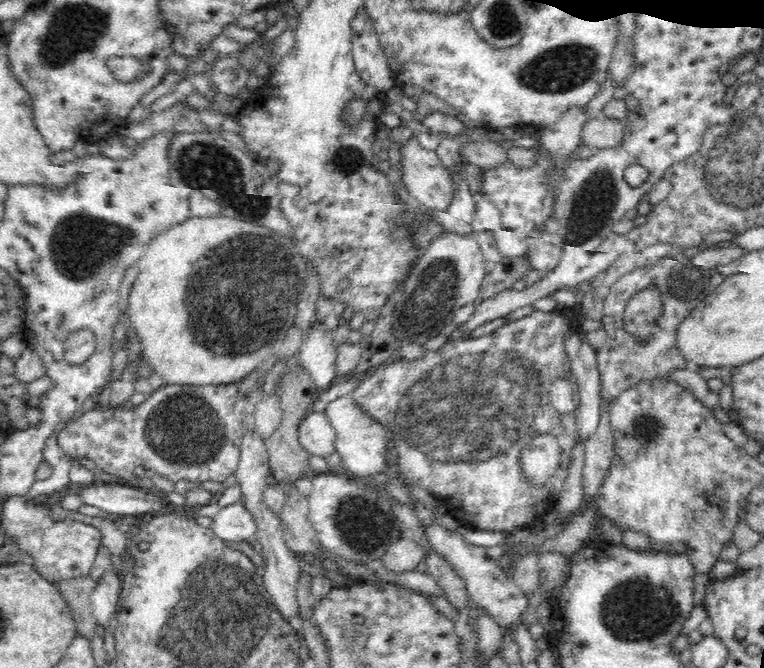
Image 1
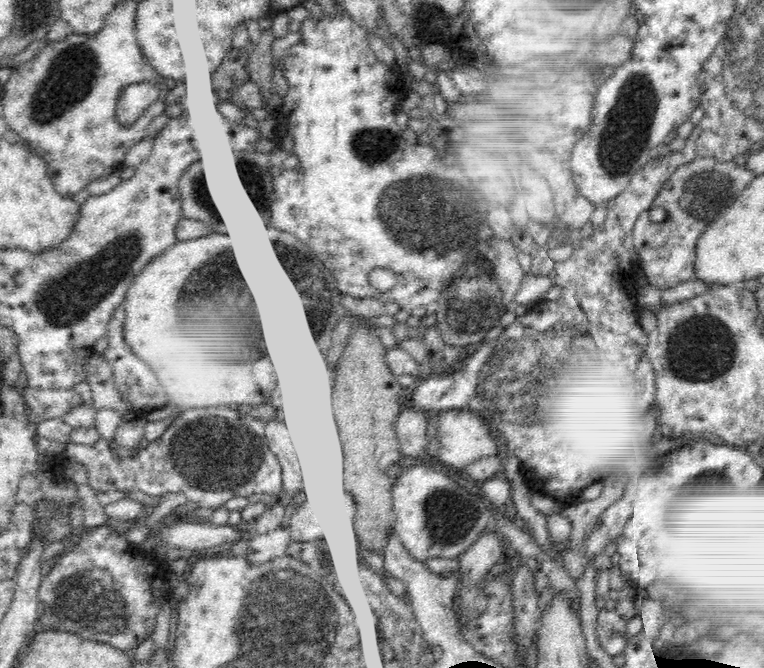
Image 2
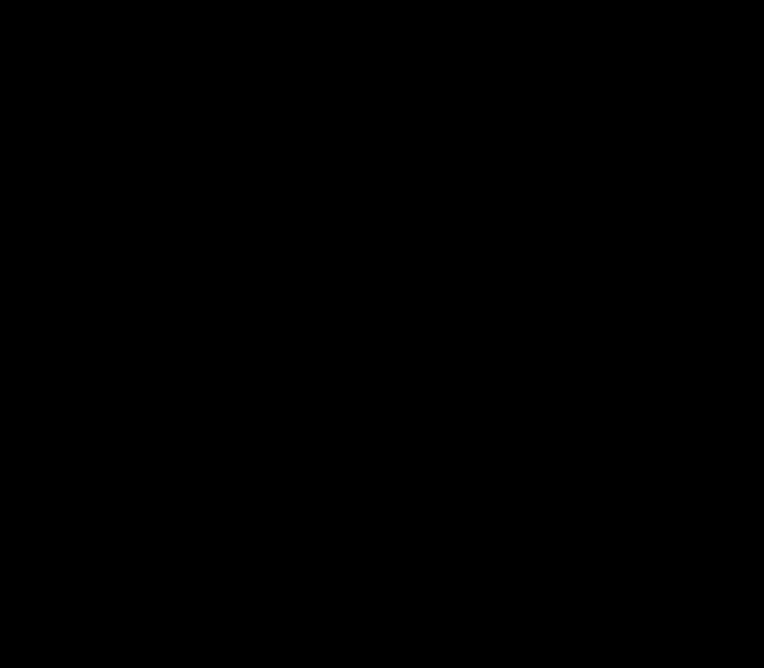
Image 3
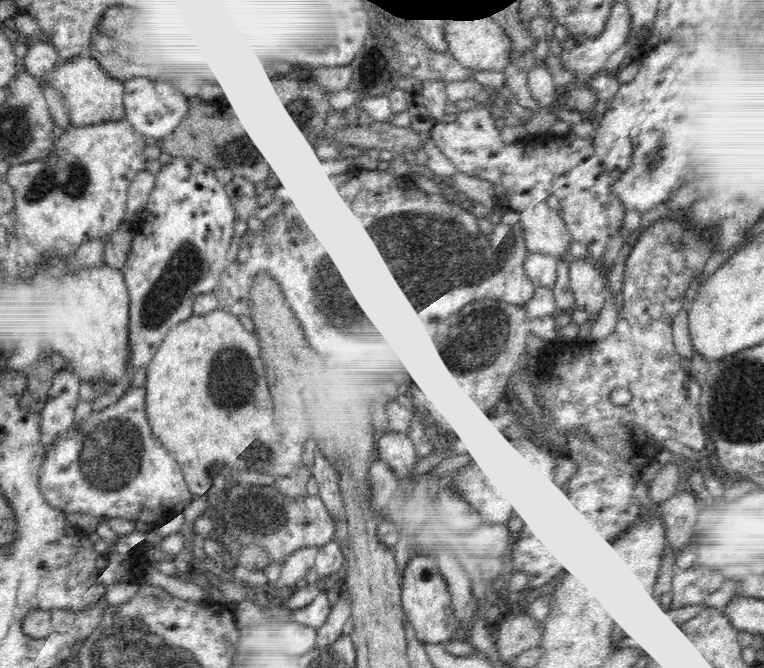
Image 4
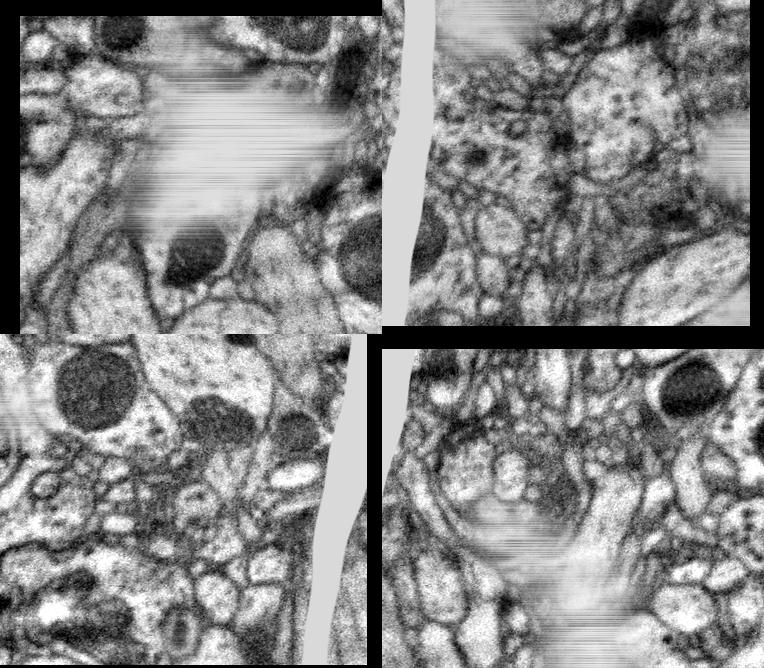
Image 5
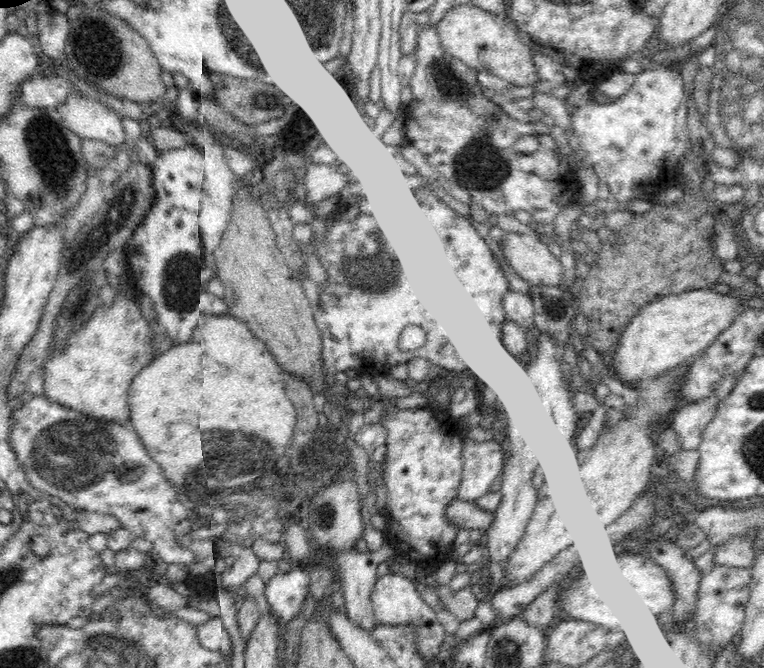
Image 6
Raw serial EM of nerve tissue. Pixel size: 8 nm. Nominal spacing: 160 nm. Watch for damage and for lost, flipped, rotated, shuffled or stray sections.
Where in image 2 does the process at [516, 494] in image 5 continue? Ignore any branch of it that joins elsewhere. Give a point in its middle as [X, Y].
[465, 440]

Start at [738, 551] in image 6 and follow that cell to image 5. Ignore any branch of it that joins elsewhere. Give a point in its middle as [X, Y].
[725, 574]

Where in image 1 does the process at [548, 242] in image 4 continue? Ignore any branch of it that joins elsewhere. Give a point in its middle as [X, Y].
[427, 179]

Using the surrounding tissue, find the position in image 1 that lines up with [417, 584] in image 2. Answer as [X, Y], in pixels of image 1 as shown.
[338, 596]

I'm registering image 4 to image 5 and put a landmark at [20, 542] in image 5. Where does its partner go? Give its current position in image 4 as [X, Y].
[49, 606]

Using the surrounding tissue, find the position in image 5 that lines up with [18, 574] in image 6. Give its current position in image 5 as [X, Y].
[12, 514]

